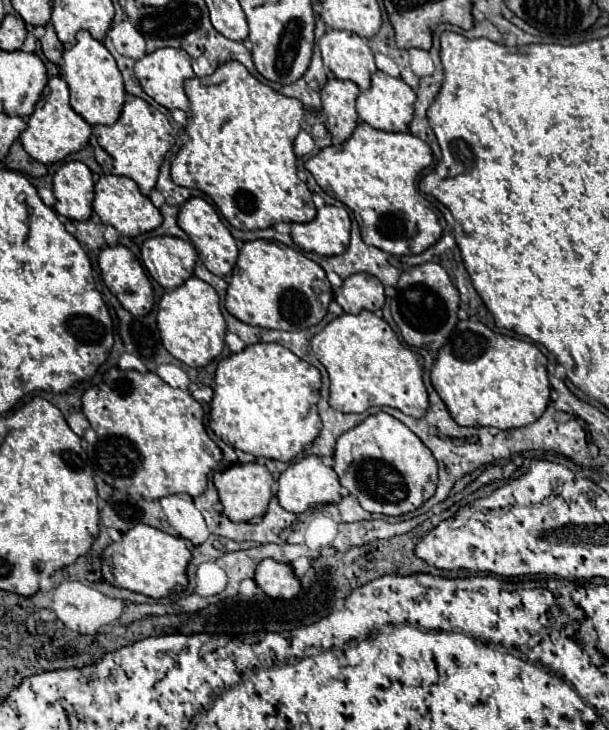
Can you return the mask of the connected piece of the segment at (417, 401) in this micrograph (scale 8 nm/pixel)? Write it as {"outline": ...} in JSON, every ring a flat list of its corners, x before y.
{"outline":[[363,310,359,314,341,314,335,320,331,320,319,334,313,336,311,348,317,356,317,360,327,368,329,380,331,380,331,396,329,404,331,408,339,412,365,412,369,408,382,408,388,406,399,408,403,414,421,418,427,408,427,390,423,384,423,358,413,352,411,348,403,346,397,338,397,334,391,330,391,326,375,316,369,310]]}

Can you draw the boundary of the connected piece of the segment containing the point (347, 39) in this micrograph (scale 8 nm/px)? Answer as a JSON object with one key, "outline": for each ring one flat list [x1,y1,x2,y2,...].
{"outline":[[327,30,319,40,323,64,339,78,351,80,361,90,371,86,371,74,377,70,367,40,347,30]]}

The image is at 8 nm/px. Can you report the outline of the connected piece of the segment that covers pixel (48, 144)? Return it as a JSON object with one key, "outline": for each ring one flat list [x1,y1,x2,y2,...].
{"outline":[[61,76,49,78,43,96,39,98,33,114,29,116,27,128,21,132,21,144,25,152,43,164,61,162,65,156,79,152,87,146,91,136,91,126,69,106,69,88]]}

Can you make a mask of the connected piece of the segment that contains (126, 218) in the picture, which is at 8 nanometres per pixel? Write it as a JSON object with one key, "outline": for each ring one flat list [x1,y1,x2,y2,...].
{"outline":[[101,176,95,184,95,202,93,202,93,212,101,218,103,224,109,224,113,228,117,228,121,234,133,238,145,232,155,230,163,218,159,214,159,210,151,204,151,200,147,196,143,196,137,188,137,184,127,178,127,176]]}

